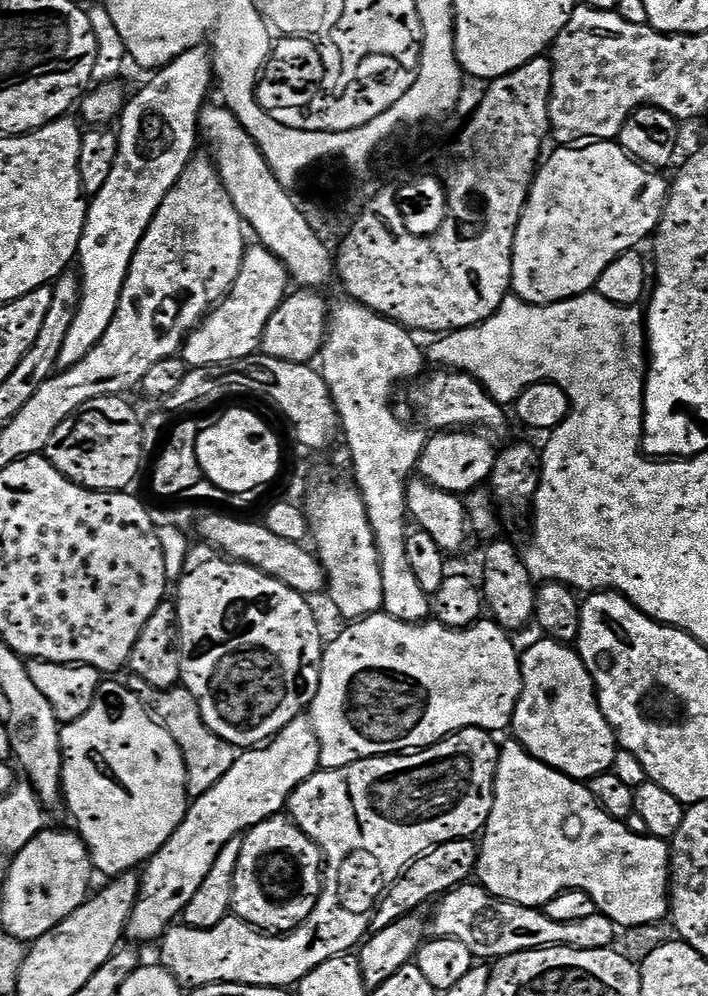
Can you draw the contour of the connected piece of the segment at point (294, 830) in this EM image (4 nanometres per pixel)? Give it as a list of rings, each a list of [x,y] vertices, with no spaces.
[[[277,814],[268,820],[258,822],[258,826],[243,833],[239,844],[240,857],[237,858],[236,864],[234,860],[234,867],[230,872],[232,912],[248,924],[261,930],[284,930],[289,926],[300,924],[312,913],[316,905],[316,897],[322,891],[320,871],[323,870],[324,864],[326,865],[326,860],[322,855],[321,845],[308,837],[296,825],[295,820],[284,814]]]

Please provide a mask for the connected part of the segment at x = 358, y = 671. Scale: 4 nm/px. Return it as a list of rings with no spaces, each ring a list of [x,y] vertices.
[[[378,611],[364,619],[349,623],[345,632],[340,632],[331,641],[327,641],[324,657],[320,663],[320,681],[316,697],[310,705],[310,719],[312,728],[320,743],[320,762],[325,769],[350,766],[359,760],[371,756],[386,756],[393,751],[397,744],[400,750],[419,750],[429,748],[451,736],[453,732],[461,732],[463,728],[482,728],[493,734],[507,729],[512,723],[512,715],[520,697],[520,656],[518,648],[512,645],[512,640],[507,631],[501,628],[491,618],[481,618],[470,628],[448,628],[439,622],[409,622],[401,620],[398,616],[387,616],[384,611]]]

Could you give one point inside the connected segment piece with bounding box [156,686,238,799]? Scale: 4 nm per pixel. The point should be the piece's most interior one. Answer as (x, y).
(208, 759)

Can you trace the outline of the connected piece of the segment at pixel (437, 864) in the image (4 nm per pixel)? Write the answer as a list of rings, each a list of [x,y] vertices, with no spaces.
[[[465,838],[463,840],[451,840],[445,844],[440,844],[436,848],[432,848],[425,856],[420,856],[414,863],[408,865],[404,869],[403,874],[389,886],[387,892],[380,897],[374,911],[370,916],[370,928],[372,932],[381,932],[386,930],[386,926],[390,926],[394,922],[398,922],[404,916],[411,916],[423,906],[427,900],[435,901],[444,895],[445,892],[451,892],[453,888],[459,888],[465,883],[476,871],[476,857],[478,855],[478,844],[475,839]]]

